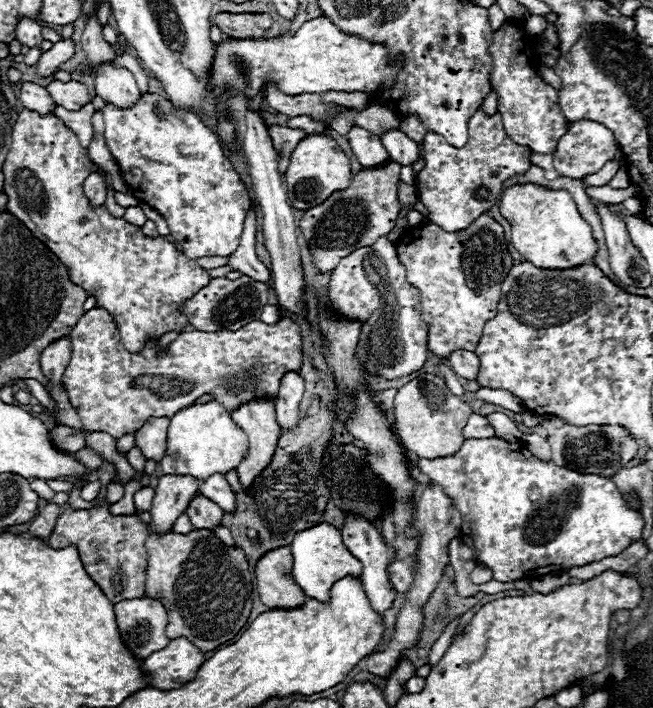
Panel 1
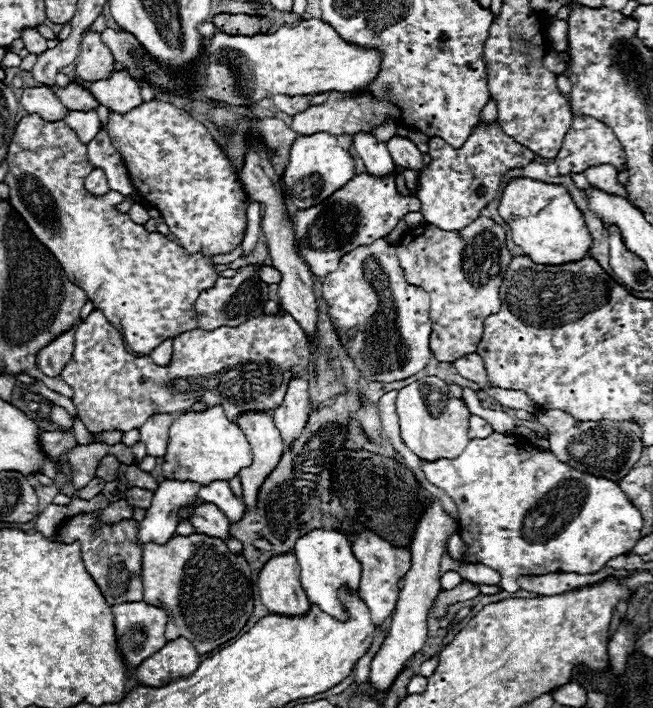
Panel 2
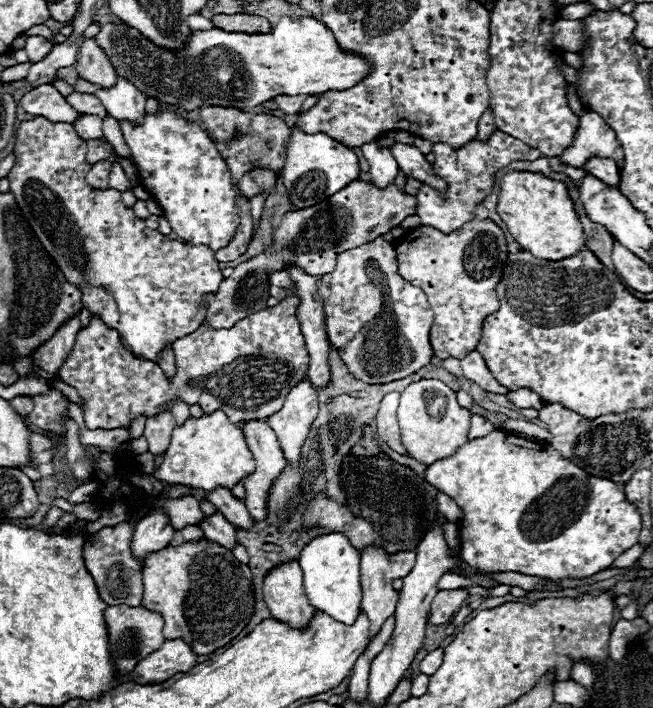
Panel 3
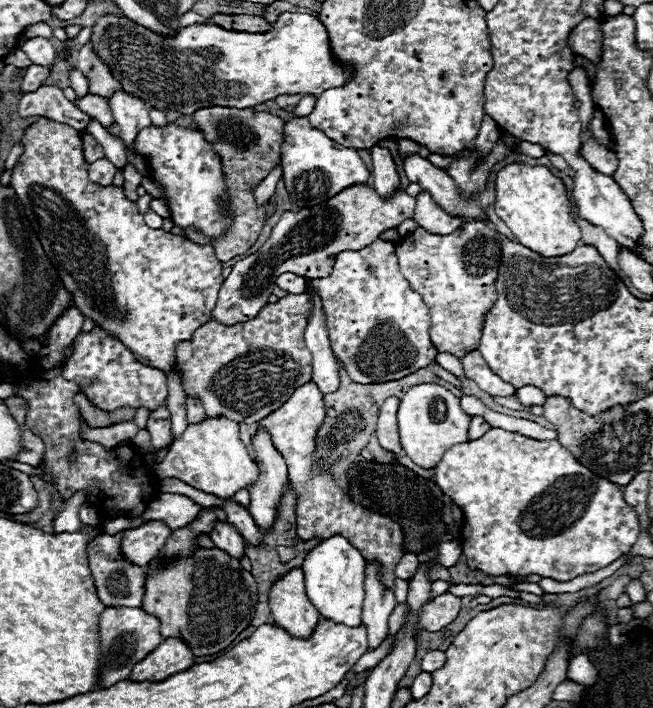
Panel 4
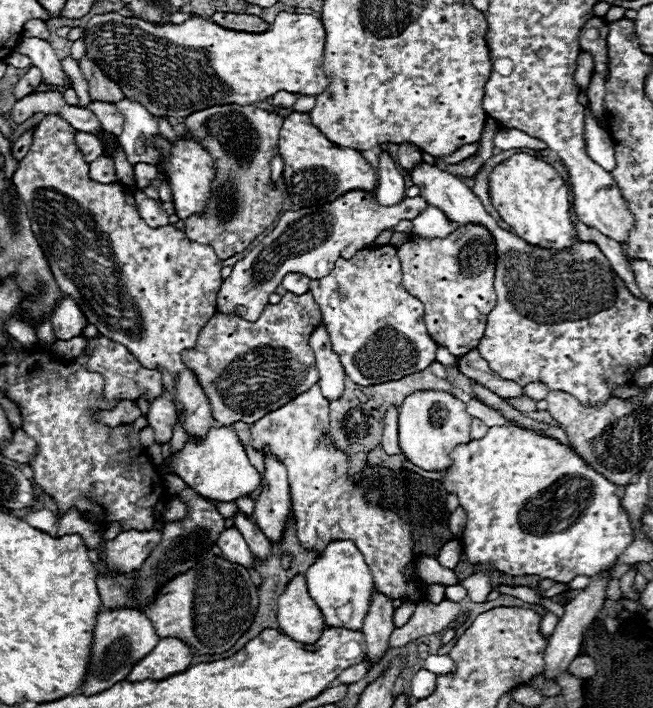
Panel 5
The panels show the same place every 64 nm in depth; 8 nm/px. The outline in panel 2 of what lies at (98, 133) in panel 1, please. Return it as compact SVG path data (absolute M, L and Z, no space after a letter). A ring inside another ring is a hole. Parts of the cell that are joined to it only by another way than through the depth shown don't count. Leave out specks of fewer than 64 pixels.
M100 128L100 132L96 134L96 138L92 142L88 142L88 162L96 168L102 168L106 178L108 178L108 186L120 194L132 194L134 186L130 184L128 172L120 160L120 156L114 152L110 138L106 134L104 128Z

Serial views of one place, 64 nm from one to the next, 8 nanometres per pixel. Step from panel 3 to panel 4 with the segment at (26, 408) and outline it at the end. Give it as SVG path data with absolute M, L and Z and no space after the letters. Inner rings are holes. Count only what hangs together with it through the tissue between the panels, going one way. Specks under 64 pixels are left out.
M12 396L8 400L4 400L10 414L16 418L18 424L24 424L26 422L26 412L28 412L28 402L24 398L18 398L18 396Z

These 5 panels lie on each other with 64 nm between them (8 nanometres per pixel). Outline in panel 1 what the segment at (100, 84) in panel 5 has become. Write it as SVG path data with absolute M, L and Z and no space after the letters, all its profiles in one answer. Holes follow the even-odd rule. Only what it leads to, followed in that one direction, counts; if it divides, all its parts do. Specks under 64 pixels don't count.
M92 14L86 20L86 28L82 34L82 48L92 66L98 66L100 62L106 62L106 60L114 60L116 56L114 48L102 36L102 26L98 24L96 14Z

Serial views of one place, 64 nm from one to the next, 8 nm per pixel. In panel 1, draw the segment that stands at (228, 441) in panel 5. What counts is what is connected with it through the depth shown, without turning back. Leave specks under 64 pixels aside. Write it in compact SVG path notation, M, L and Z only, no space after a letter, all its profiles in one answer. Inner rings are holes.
M194 402L170 418L168 448L160 468L164 474L190 474L198 480L206 480L212 474L226 474L228 470L236 468L246 454L246 448L248 440L244 430L230 418L220 402Z

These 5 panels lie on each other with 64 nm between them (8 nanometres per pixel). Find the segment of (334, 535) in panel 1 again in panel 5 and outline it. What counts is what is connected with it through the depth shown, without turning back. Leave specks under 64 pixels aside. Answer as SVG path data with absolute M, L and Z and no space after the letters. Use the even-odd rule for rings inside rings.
M334 540L324 552L314 560L314 564L306 570L306 586L310 598L320 608L328 626L360 630L364 616L370 606L370 592L374 588L374 580L370 574L364 556L350 540Z

